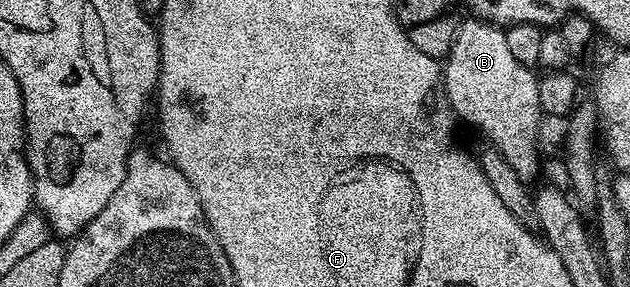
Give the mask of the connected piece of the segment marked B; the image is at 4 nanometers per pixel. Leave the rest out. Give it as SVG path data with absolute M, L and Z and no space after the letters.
M469 17L469 20L462 22L457 28L457 36L453 42L453 47L449 50L447 58L443 63L443 82L445 84L445 100L449 102L449 109L453 112L454 116L458 120L461 119L465 123L470 123L477 131L482 131L486 135L488 146L493 147L503 157L507 164L511 165L511 169L518 174L524 181L530 181L537 175L537 170L540 169L541 163L537 160L537 134L541 131L541 119L543 120L543 112L539 105L539 85L537 84L538 76L534 74L532 70L523 65L519 65L519 61L515 61L515 57L509 52L507 46L507 37L505 36L504 30L500 26L492 23L485 22L484 19L478 19L476 17Z

